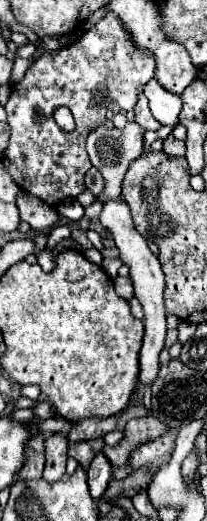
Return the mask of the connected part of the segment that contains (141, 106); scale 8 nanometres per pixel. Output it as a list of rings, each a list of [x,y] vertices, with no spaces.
[[[140,93],[138,97],[138,103],[134,107],[134,113],[136,113],[136,123],[144,129],[160,129],[160,123],[150,115],[150,109],[148,109],[148,99],[144,97],[144,93]]]

